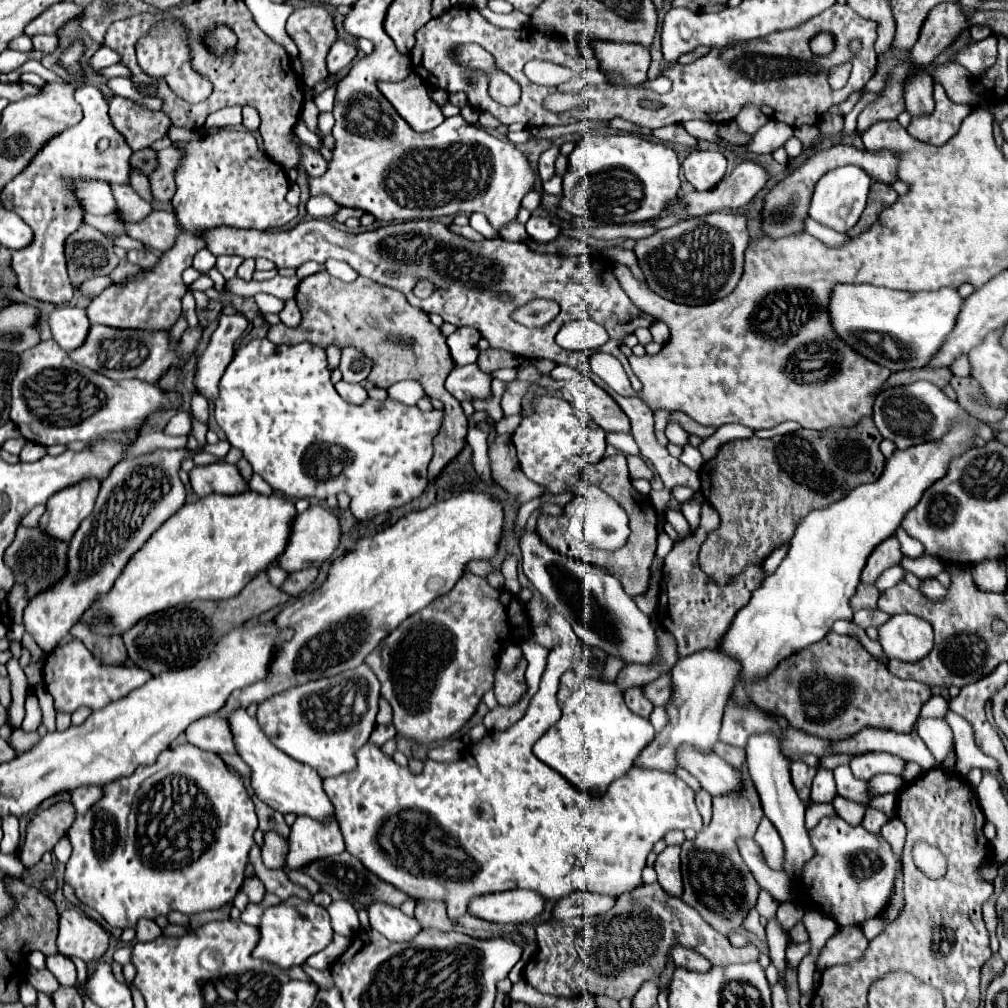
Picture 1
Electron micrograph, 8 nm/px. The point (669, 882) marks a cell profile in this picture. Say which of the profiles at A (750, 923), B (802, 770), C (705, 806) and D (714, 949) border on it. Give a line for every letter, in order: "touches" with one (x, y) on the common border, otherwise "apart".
A: apart
B: apart
C: apart
D: touches (665, 892)

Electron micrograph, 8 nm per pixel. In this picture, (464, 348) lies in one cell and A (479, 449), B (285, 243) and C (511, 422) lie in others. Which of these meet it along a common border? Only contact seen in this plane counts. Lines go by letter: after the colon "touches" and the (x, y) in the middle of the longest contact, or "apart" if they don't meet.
A: apart
B: touches (471, 327)
C: apart

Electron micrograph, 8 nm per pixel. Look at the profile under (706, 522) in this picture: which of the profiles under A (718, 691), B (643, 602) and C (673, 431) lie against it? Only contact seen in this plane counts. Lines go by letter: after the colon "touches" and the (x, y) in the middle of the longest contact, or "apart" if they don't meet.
A: touches (702, 649)
B: touches (660, 586)
C: apart

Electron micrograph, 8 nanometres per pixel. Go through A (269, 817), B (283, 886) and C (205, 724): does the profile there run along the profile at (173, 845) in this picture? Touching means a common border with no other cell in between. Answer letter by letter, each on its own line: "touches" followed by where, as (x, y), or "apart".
A: touches (254, 810)
B: touches (248, 853)
C: touches (201, 748)

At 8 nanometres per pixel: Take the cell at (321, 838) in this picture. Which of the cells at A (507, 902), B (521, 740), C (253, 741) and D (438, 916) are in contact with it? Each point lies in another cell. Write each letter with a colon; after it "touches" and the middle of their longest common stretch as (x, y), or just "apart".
A: apart
B: touches (340, 832)
C: touches (314, 817)
D: apart

